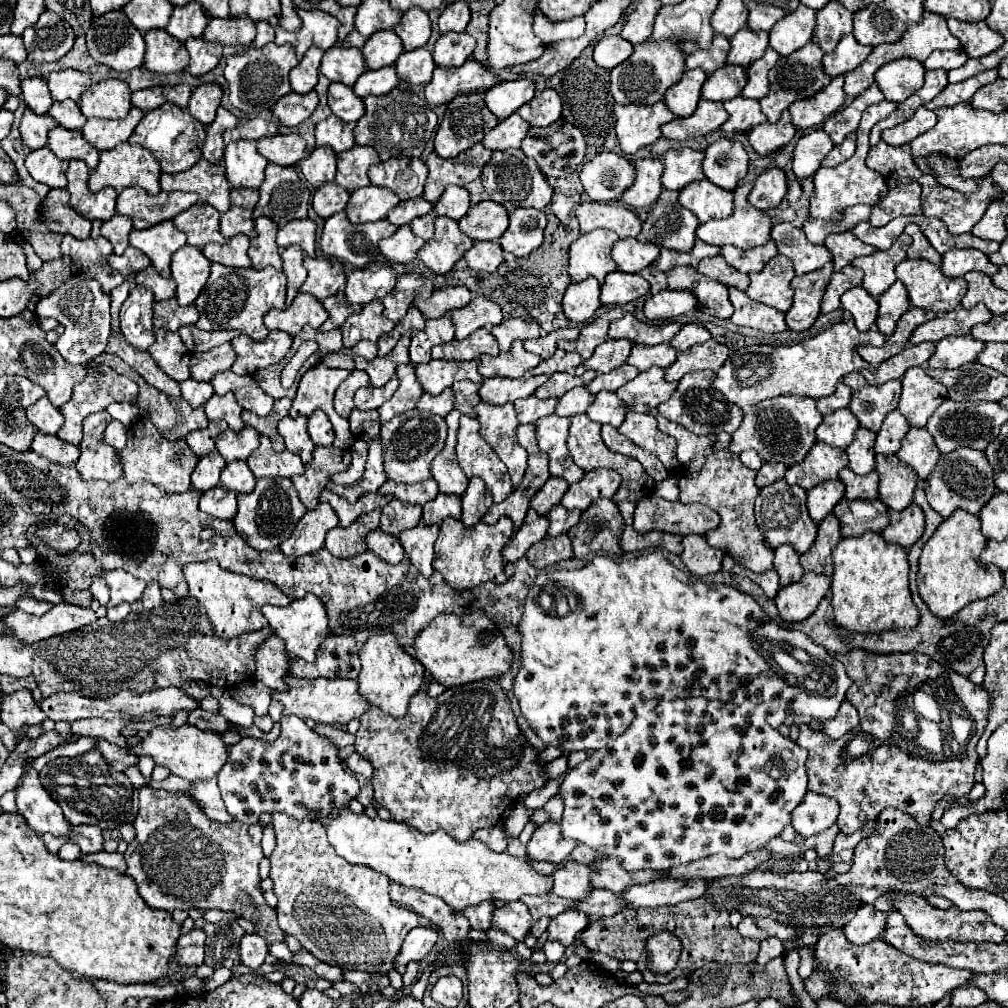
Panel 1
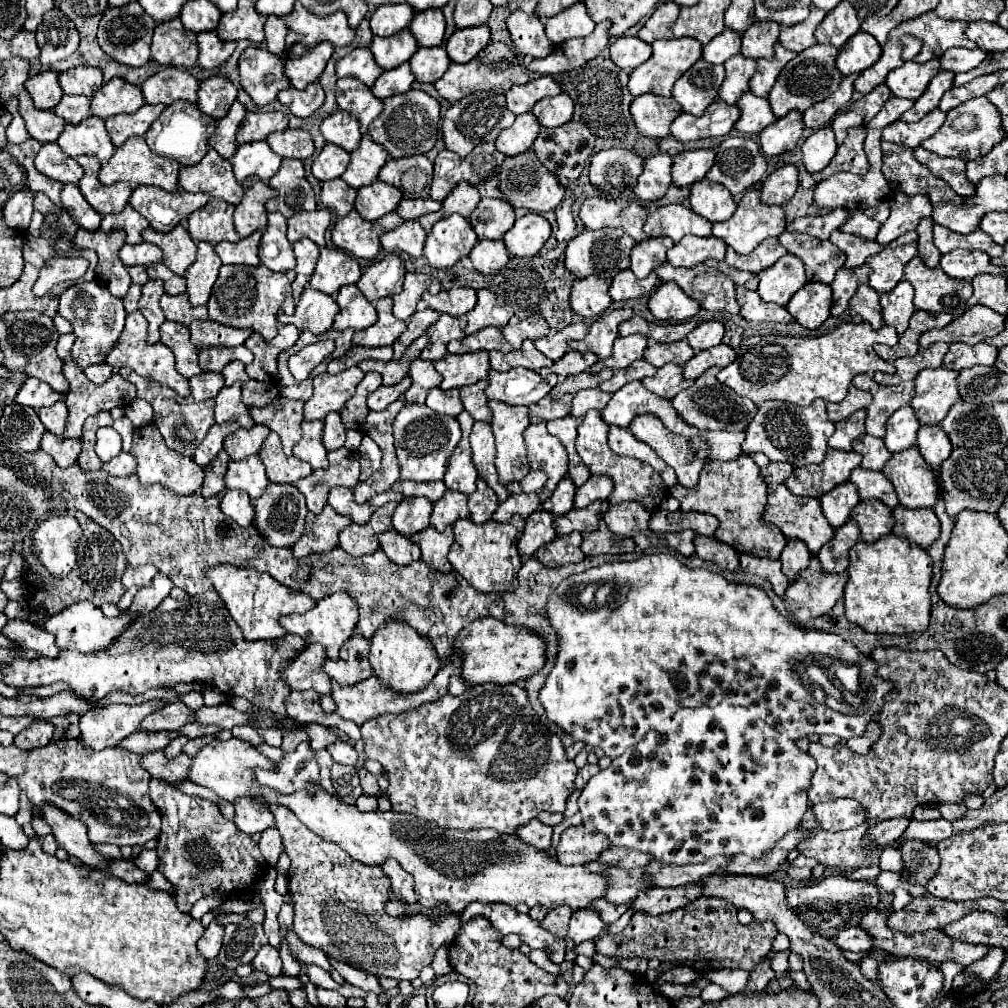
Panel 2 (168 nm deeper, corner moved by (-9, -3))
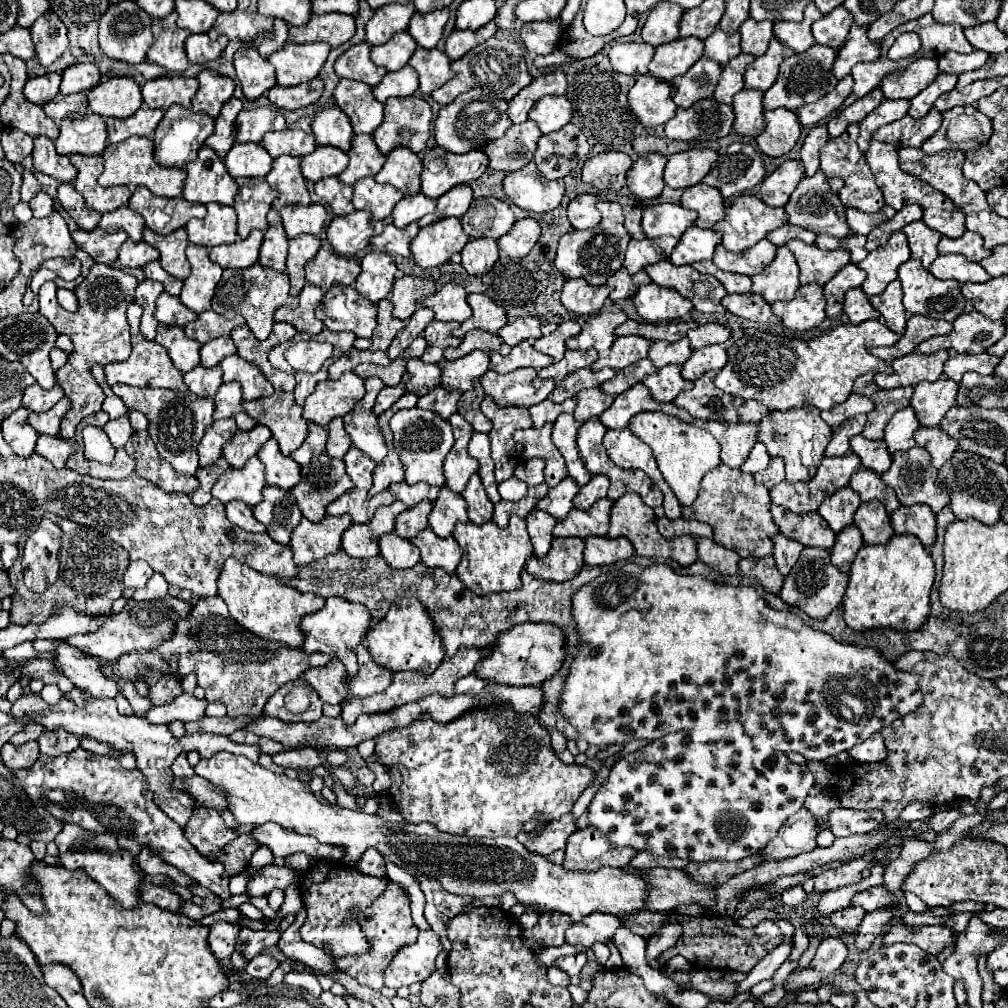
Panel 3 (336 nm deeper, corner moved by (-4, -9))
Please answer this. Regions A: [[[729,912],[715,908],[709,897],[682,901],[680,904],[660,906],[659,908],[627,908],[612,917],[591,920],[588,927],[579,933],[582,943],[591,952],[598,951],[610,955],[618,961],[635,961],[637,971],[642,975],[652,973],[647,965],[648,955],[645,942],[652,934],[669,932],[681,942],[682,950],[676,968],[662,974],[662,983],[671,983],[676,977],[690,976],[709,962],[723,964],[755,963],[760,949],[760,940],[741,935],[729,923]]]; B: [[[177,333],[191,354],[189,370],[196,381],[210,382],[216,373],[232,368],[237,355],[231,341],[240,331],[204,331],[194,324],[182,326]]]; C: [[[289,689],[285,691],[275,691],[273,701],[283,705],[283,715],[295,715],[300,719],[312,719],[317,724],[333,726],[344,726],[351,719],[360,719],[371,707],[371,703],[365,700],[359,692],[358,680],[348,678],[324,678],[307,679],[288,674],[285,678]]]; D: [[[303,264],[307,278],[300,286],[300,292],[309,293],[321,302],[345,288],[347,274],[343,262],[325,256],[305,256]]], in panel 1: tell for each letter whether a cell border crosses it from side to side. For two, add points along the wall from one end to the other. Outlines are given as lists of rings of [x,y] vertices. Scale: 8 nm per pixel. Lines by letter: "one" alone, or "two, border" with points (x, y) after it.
A: one
B: two, border (230, 342), (224, 342), (205, 351), (197, 351), (191, 354)
C: one
D: one

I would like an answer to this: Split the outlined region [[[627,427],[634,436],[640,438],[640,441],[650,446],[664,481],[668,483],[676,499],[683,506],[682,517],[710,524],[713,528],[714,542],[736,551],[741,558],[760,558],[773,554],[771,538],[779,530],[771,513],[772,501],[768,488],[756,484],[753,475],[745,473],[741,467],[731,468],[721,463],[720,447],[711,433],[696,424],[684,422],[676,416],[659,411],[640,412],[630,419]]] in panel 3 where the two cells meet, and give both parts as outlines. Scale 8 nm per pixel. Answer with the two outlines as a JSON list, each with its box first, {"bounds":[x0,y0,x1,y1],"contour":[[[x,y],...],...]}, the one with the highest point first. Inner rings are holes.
[{"bounds":[627,411,721,506],"contour":[[[659,411],[640,412],[630,419],[627,427],[640,441],[650,446],[664,481],[668,483],[680,505],[691,506],[698,497],[701,478],[721,463],[716,438],[696,424]]]},{"bounds":[682,463,779,558],"contour":[[[720,463],[701,478],[698,497],[691,506],[682,507],[682,517],[710,524],[714,542],[736,551],[741,558],[760,558],[773,554],[771,538],[779,531],[771,505],[768,488],[756,484],[752,474]]]}]

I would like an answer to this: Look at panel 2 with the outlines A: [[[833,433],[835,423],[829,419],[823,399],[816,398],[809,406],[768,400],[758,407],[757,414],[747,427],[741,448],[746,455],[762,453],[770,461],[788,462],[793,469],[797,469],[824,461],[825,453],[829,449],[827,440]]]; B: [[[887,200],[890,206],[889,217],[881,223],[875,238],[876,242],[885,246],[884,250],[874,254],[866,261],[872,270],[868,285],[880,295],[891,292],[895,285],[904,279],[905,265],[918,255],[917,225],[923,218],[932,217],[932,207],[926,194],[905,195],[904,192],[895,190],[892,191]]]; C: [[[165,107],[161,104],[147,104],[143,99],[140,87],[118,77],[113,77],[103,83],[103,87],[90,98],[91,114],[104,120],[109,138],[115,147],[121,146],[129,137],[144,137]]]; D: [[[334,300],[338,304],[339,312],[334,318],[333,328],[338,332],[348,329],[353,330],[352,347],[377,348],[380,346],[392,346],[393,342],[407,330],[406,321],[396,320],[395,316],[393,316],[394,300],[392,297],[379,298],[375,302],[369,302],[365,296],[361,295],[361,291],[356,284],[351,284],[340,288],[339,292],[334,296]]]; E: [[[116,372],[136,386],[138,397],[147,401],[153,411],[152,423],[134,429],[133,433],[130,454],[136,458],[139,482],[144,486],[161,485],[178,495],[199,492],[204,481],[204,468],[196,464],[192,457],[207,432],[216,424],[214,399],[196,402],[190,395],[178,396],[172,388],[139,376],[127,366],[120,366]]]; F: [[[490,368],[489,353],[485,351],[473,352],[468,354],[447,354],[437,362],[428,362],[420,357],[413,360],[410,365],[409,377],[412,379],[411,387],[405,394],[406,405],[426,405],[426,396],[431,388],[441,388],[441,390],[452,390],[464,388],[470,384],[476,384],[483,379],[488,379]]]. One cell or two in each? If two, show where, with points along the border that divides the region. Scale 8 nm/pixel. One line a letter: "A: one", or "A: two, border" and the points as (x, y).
A: one
B: two, border (915, 231), (908, 231), (896, 237), (885, 246)
C: two, border (145, 103), (131, 113), (117, 113), (104, 120)
D: two, border (372, 302), (376, 312), (376, 320), (367, 327), (354, 331)
E: two, border (152, 422), (163, 441), (169, 447), (191, 457)
F: two, border (434, 363), (434, 369), (441, 376), (438, 387)

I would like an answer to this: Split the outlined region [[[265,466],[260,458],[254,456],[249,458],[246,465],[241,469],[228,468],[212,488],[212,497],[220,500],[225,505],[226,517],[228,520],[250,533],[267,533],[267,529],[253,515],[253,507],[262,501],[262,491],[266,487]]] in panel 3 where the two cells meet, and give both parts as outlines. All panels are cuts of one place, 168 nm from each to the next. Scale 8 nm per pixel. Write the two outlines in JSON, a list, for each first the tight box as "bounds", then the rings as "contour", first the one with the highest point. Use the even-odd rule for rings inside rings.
[{"bounds":[212,458,266,507],"contour":[[[249,458],[241,469],[228,468],[212,488],[212,497],[226,505],[240,500],[250,507],[262,501],[262,491],[266,487],[265,466],[260,458]]]},{"bounds":[225,500,267,533],"contour":[[[240,500],[228,502],[225,505],[226,517],[228,520],[250,533],[267,533],[267,529],[253,515],[253,507],[248,506]]]}]

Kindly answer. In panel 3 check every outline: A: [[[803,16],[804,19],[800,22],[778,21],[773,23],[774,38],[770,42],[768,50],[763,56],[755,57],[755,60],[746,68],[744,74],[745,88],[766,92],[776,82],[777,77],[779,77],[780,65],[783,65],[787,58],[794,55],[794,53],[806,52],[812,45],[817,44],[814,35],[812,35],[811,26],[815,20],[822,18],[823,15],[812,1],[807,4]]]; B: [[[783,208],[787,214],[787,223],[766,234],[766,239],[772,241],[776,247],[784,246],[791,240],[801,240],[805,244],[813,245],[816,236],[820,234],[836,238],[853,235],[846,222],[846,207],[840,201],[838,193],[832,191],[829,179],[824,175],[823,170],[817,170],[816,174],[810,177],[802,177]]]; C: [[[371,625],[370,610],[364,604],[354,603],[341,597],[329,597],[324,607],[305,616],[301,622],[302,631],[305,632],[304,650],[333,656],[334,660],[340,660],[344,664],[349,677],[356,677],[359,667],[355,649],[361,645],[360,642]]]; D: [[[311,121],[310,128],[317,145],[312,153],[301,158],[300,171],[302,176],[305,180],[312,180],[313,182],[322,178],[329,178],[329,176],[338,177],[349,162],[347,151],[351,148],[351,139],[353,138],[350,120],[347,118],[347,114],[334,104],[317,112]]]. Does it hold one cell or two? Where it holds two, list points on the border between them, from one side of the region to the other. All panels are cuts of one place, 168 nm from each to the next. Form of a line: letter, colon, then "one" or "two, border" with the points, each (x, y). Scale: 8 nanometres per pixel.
A: two, border (774, 37), (785, 44), (795, 52)
B: two, border (786, 223), (809, 229), (816, 235)
C: one
D: two, border (317, 145), (334, 145), (346, 152)

